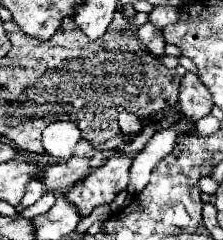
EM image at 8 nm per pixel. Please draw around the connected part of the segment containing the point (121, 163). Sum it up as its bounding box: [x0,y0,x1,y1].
[65,154,131,218]

